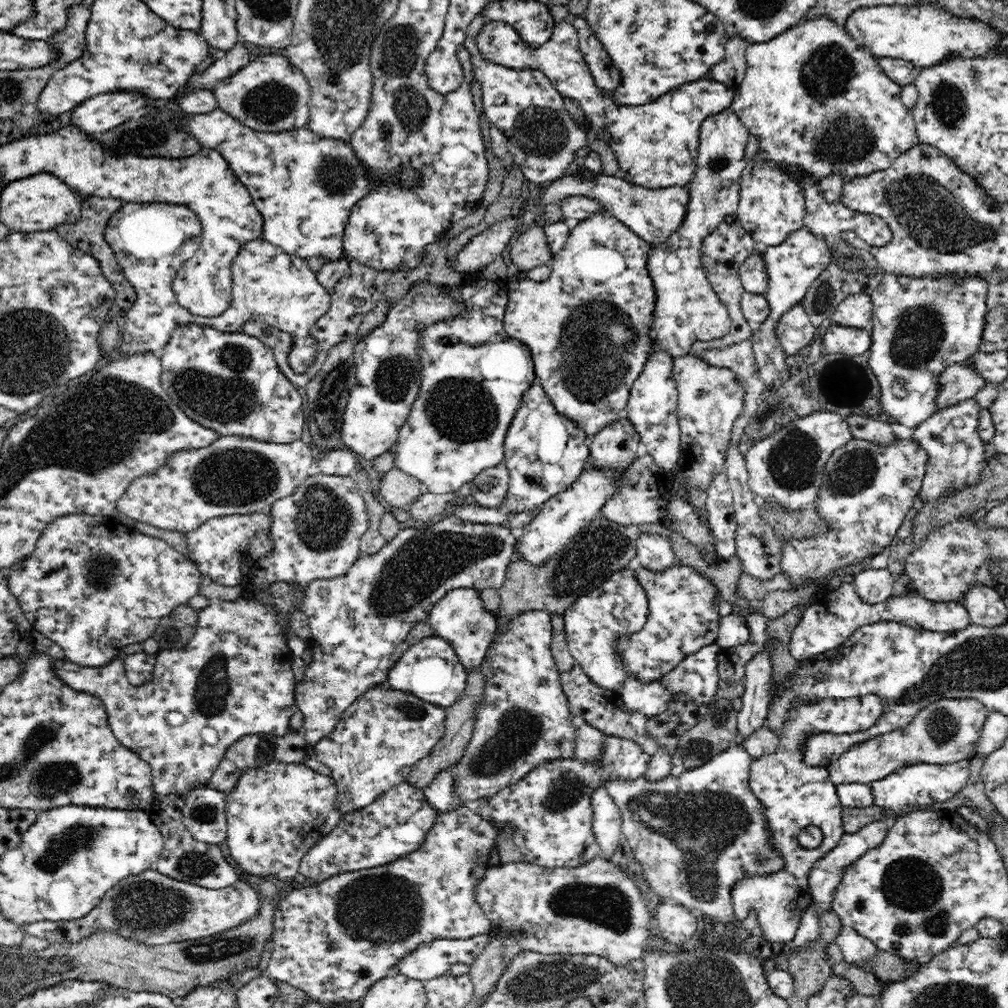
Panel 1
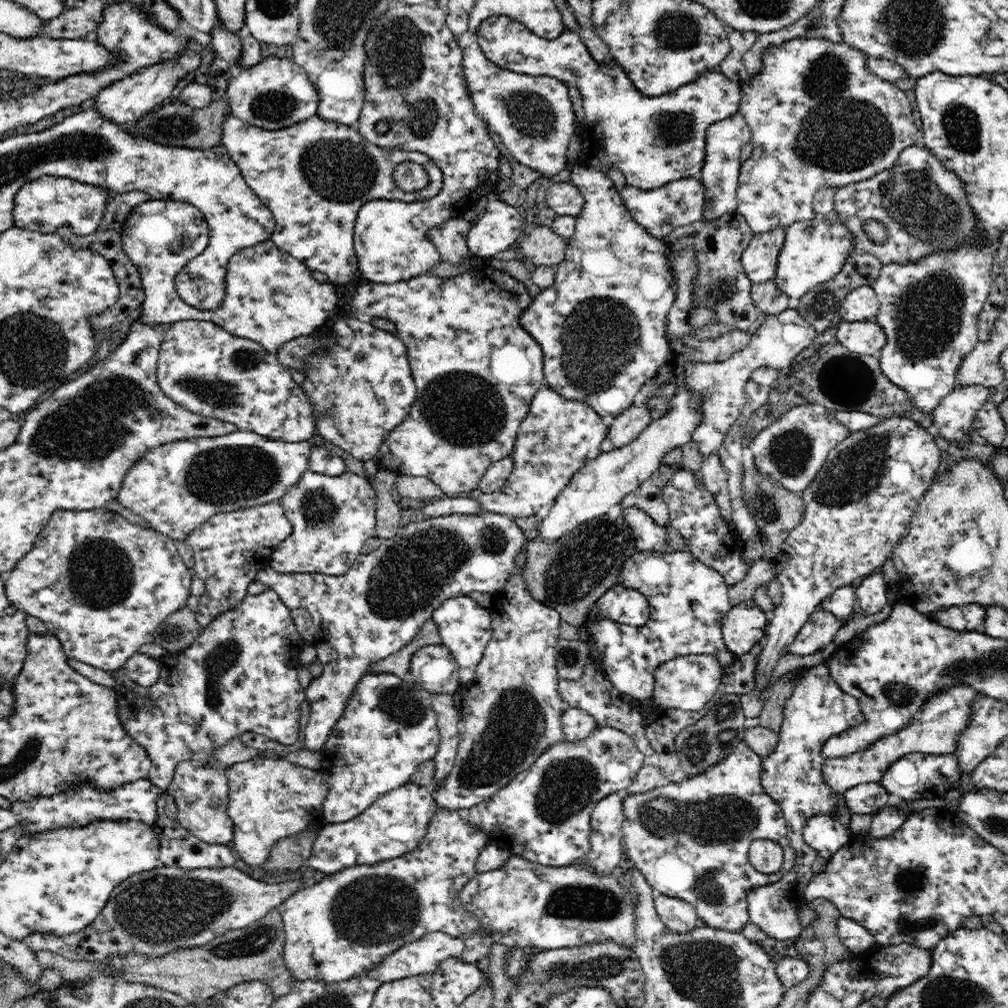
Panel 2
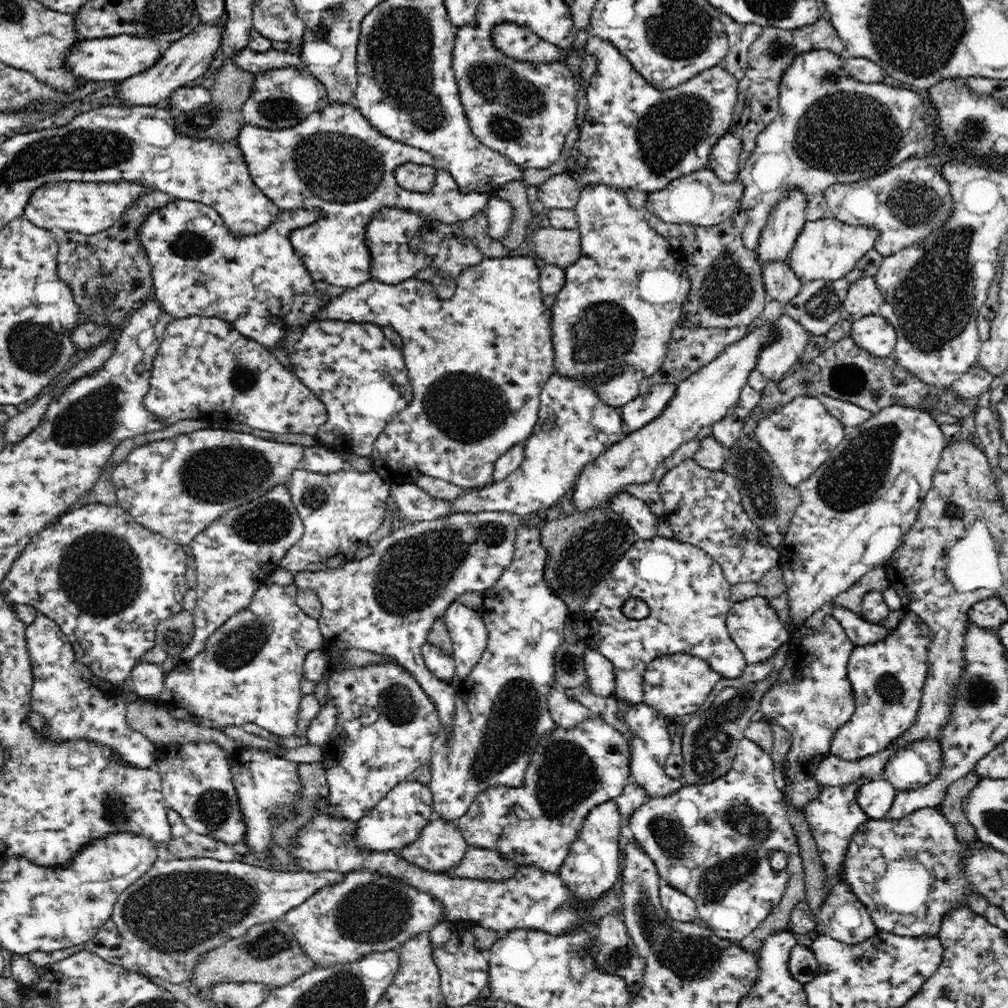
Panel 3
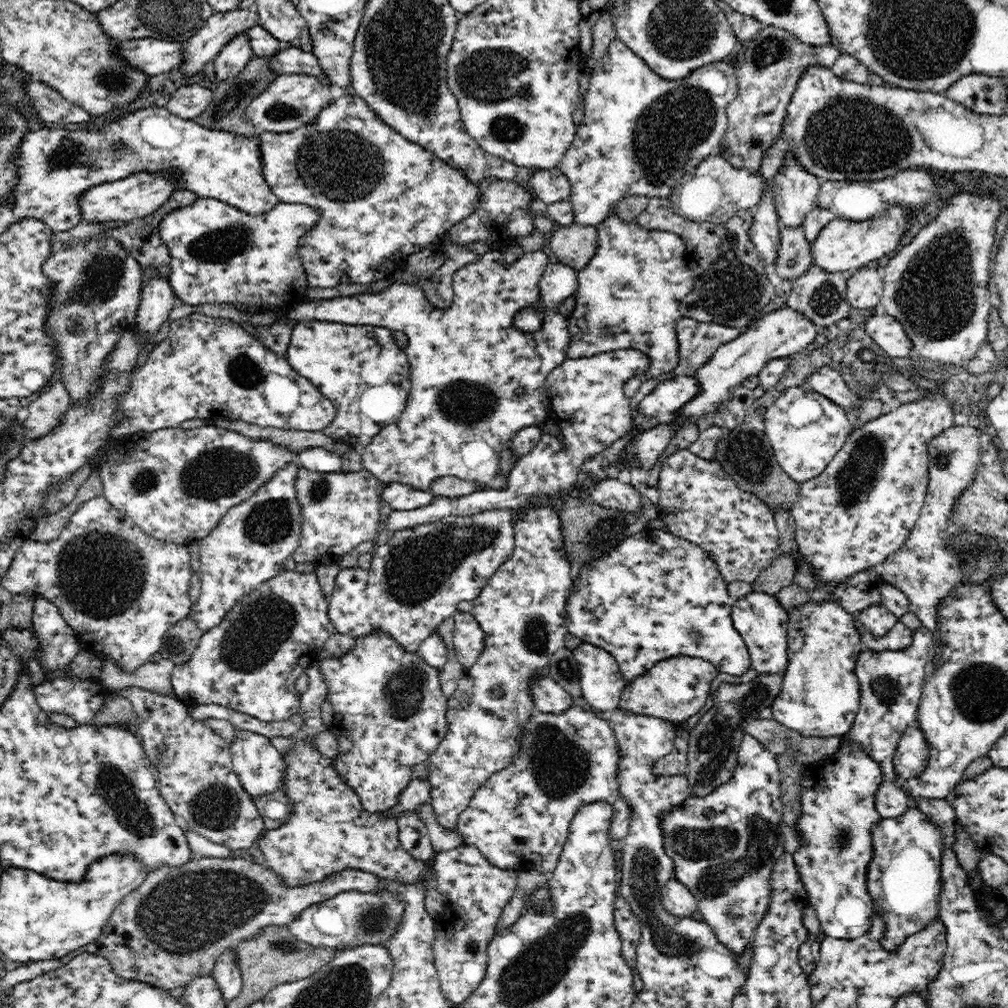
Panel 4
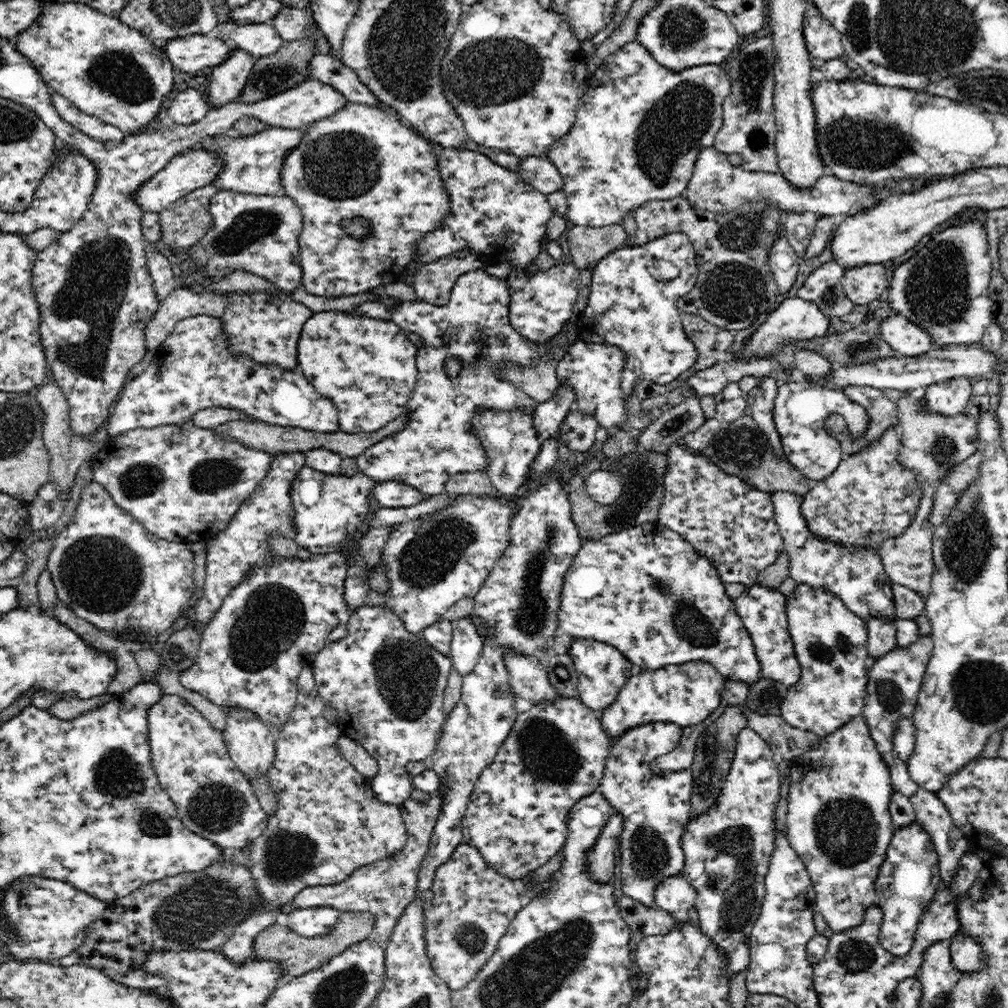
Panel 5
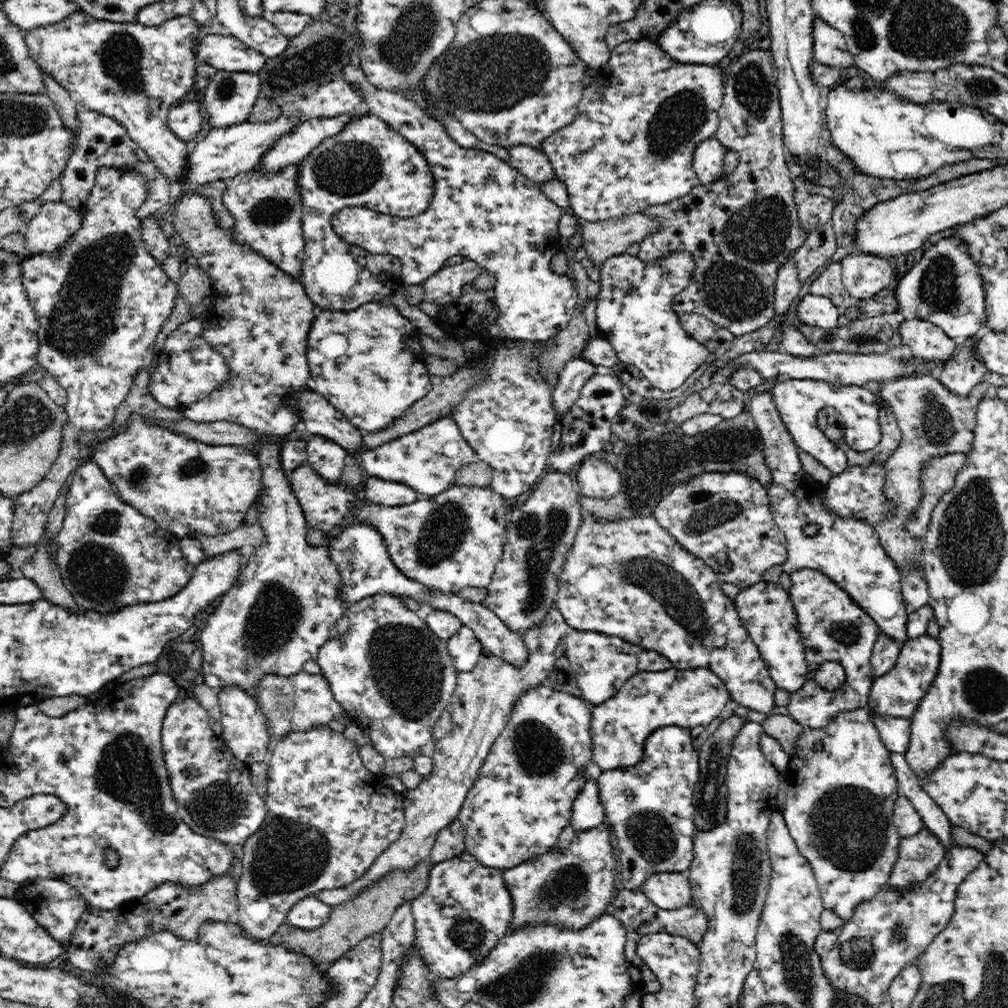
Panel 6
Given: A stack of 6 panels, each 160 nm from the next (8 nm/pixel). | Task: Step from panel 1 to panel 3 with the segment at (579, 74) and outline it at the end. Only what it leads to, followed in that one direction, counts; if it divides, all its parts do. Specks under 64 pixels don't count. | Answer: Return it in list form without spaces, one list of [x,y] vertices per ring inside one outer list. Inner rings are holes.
[[[516,24],[496,26],[494,43],[507,57],[518,58],[520,61],[548,61],[560,56],[556,45],[550,45],[534,32],[529,32],[528,28],[520,28]],[[589,35],[585,53],[596,56],[598,67],[586,88],[588,109],[581,126],[582,132],[579,132],[580,142],[586,148],[578,148],[577,139],[567,159],[566,172],[576,180],[578,189],[602,184],[624,191],[637,188],[642,192],[655,193],[677,178],[708,166],[713,146],[731,128],[739,86],[739,81],[732,74],[722,66],[714,66],[676,87],[660,90],[648,83],[611,42]]]

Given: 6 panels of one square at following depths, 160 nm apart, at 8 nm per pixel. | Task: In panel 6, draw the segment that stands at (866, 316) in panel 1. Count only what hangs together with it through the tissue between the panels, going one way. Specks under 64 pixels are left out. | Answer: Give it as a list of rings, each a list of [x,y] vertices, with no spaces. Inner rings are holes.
[[[859,251],[840,261],[845,289],[857,300],[869,300],[870,296],[884,290],[892,280],[892,268],[882,255]]]

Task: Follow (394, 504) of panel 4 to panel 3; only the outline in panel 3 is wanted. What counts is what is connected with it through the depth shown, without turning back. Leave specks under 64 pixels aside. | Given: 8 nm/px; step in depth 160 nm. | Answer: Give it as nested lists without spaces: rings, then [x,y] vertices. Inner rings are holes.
[[[415,484],[392,485],[389,496],[394,498],[394,510],[405,521],[433,521],[453,513],[449,501],[434,498]]]

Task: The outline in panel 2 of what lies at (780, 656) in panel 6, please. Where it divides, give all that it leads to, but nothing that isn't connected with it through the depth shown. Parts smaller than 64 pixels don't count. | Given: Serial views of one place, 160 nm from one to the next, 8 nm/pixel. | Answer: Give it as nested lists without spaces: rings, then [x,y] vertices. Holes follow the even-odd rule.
[[[753,599],[733,606],[721,622],[727,649],[736,655],[750,653],[756,644],[766,641],[769,621],[769,615]]]

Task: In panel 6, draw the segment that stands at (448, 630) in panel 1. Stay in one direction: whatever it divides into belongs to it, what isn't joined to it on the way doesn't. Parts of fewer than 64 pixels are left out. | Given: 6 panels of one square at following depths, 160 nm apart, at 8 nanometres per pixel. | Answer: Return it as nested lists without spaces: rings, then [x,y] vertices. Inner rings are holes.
[[[462,625],[447,640],[447,647],[457,672],[472,670],[483,652],[482,643],[476,638],[475,631],[466,625]]]

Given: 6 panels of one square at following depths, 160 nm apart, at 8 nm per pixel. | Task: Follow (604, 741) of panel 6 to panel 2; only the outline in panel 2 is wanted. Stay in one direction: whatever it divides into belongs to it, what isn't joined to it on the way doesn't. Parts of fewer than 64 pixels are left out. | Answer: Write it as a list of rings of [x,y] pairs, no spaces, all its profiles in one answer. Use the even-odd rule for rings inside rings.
[[[709,654],[677,655],[676,658],[662,662],[653,671],[655,684],[652,700],[655,706],[662,709],[700,710],[719,694],[724,672],[725,668],[721,668],[720,661]]]

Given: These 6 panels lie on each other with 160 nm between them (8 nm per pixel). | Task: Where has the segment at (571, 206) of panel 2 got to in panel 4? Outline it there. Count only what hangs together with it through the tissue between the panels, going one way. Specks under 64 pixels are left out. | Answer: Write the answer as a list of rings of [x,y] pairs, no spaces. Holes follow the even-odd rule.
[[[558,167],[534,168],[526,186],[532,190],[534,198],[540,198],[546,205],[568,199],[571,194],[570,181]]]

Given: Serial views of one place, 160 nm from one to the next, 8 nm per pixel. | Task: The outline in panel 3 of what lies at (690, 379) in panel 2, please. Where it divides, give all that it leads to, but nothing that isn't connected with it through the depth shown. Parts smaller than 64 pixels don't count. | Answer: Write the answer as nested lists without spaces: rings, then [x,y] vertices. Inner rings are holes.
[[[786,313],[779,316],[773,325],[778,329],[778,340],[758,354],[755,366],[772,382],[779,381],[798,362],[812,335]]]

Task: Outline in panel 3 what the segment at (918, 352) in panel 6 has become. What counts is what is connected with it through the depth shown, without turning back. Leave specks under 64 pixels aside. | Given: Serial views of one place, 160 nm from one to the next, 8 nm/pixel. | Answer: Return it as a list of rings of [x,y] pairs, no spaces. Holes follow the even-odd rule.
[[[879,314],[855,317],[850,337],[858,348],[867,350],[872,356],[890,357],[895,352],[895,327]]]

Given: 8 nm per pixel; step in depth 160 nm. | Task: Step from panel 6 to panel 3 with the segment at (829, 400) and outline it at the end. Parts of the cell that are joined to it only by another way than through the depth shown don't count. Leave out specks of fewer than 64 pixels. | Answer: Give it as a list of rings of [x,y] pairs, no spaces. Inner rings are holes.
[[[811,395],[794,398],[776,407],[772,414],[758,422],[756,441],[764,447],[780,472],[782,480],[798,487],[810,478],[830,458],[831,453],[844,441],[844,424],[827,407]]]

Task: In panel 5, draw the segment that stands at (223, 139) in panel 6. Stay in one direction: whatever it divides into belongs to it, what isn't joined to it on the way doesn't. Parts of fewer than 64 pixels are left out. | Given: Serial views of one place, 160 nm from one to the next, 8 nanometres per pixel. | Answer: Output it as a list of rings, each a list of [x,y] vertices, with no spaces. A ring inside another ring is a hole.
[[[194,147],[192,150],[174,156],[159,173],[146,182],[136,192],[136,201],[143,206],[144,212],[160,213],[176,199],[182,198],[200,187],[210,185],[222,174],[224,168],[226,168],[226,161],[220,157],[220,153],[216,153],[214,149],[208,149],[208,147]]]

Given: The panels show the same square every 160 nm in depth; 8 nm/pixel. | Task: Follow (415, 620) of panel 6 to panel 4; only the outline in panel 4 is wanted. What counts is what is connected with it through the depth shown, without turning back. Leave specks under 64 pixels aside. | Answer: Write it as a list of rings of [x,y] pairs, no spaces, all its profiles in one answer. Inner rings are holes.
[[[382,627],[358,635],[356,646],[350,652],[318,660],[317,668],[324,677],[328,688],[326,698],[335,712],[330,732],[336,736],[339,748],[333,760],[336,769],[358,791],[364,810],[389,811],[398,804],[399,794],[411,781],[412,767],[429,760],[447,734],[447,698],[440,689],[440,669],[431,666],[418,652],[408,651]]]

